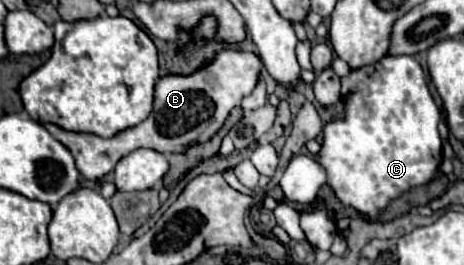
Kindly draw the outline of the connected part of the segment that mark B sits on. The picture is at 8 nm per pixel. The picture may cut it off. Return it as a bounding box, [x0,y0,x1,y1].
[43,50,263,180]

